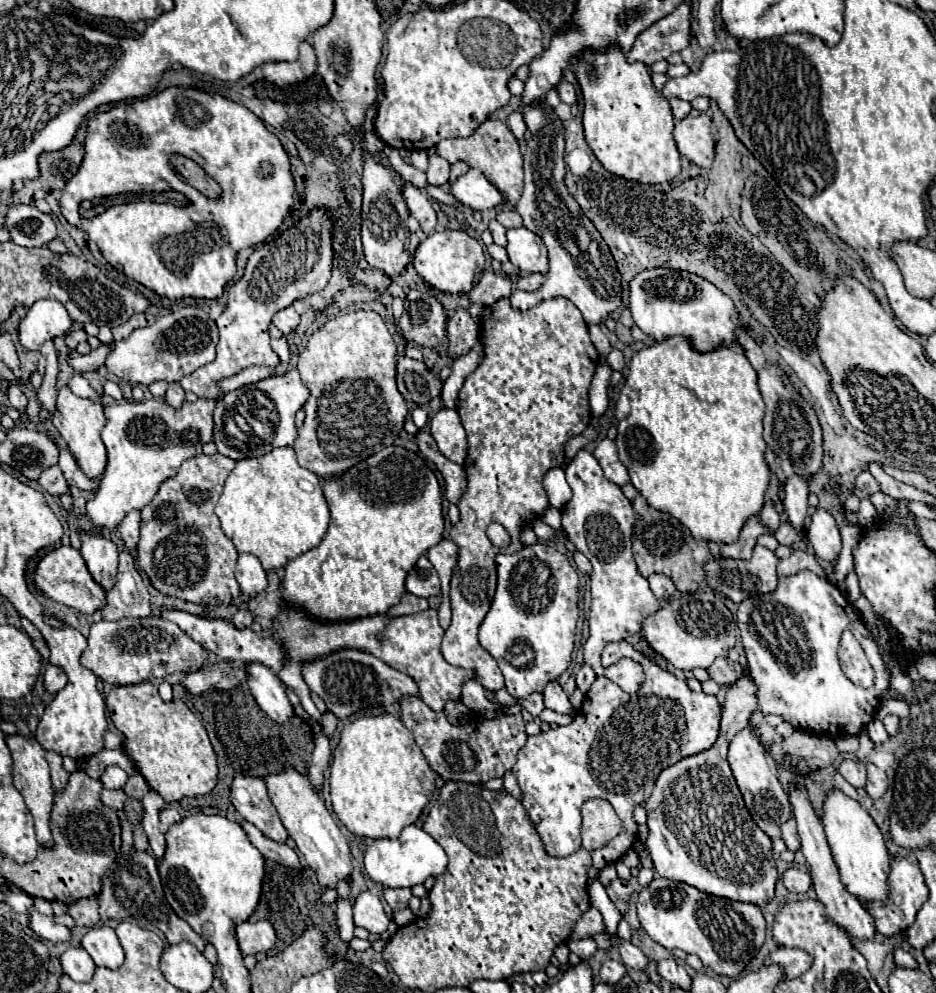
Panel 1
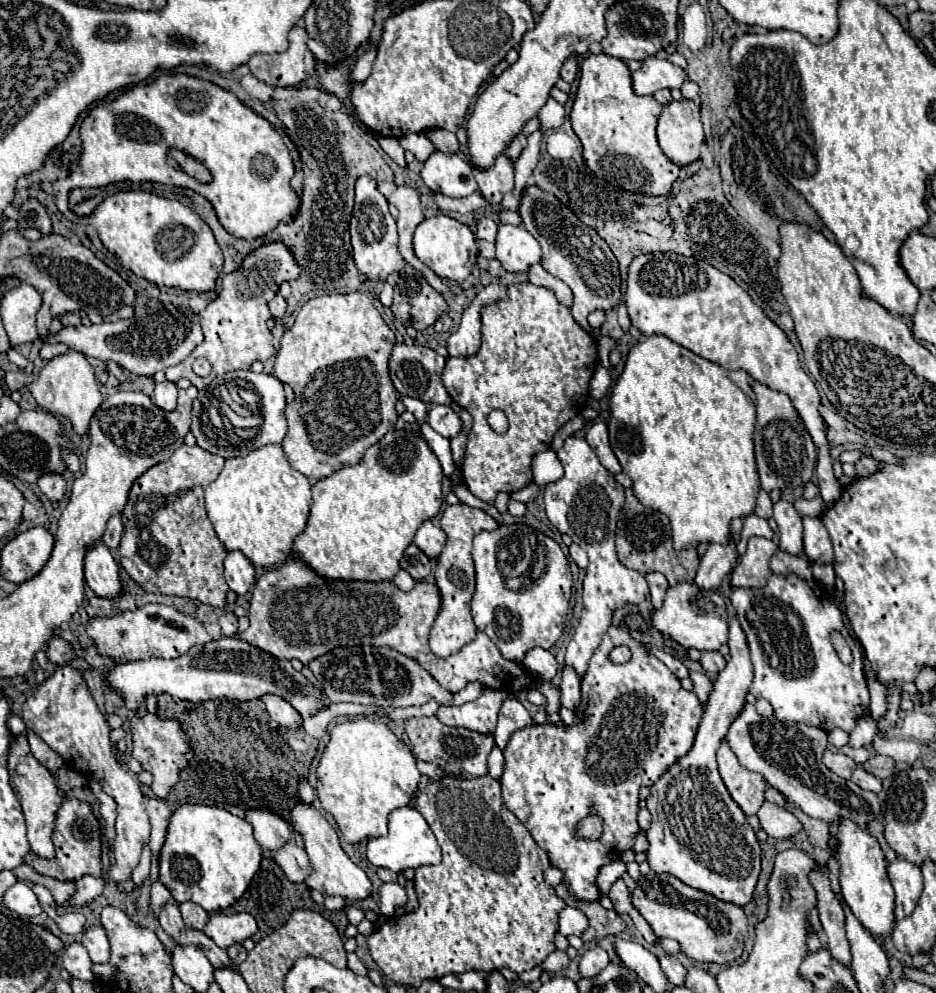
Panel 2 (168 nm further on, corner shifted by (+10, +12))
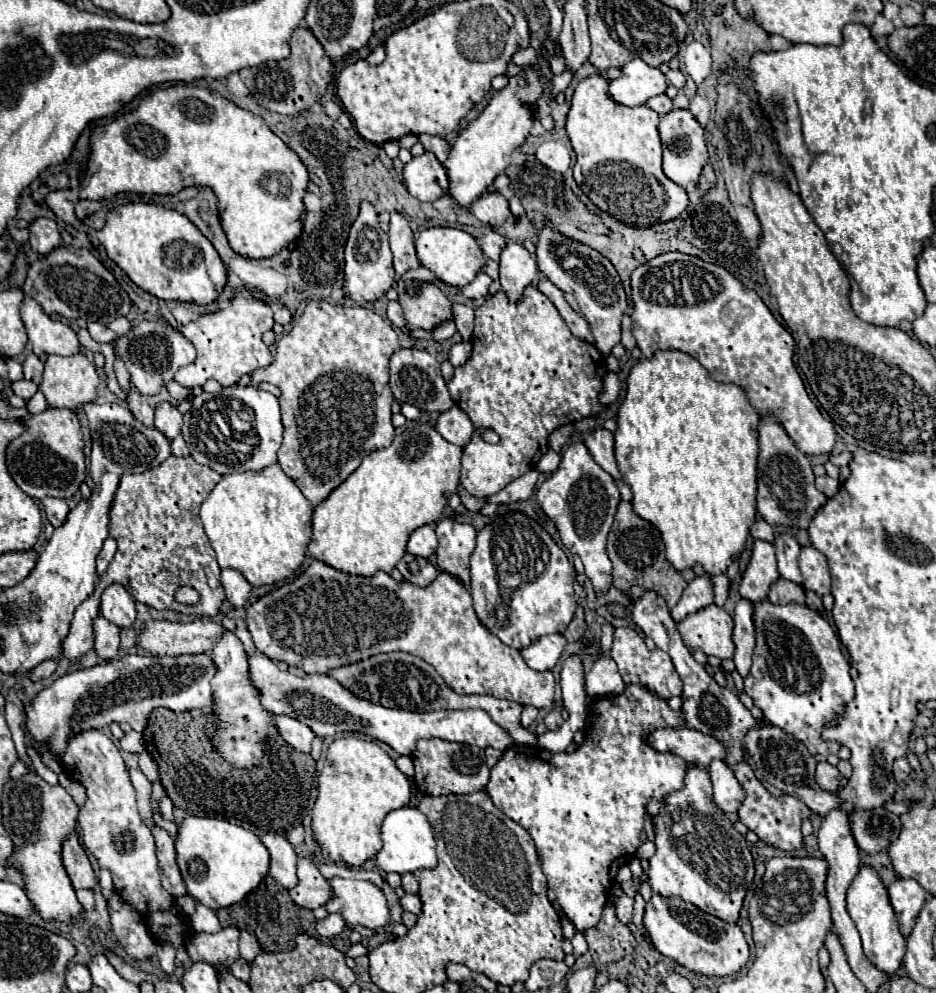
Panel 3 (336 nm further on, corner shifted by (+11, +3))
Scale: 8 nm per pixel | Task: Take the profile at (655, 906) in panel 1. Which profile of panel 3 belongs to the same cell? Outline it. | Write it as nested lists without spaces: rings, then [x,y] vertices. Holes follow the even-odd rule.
[[[653,893],[645,905],[643,925],[659,953],[675,959],[679,965],[695,973],[707,977],[729,977],[741,971],[749,961],[749,945],[737,925],[725,923],[679,897],[661,897]]]

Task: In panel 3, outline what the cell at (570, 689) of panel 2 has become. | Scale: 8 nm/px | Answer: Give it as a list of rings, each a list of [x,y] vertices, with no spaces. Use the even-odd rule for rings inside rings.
[[[555,703],[553,711],[549,711],[549,713],[547,713],[547,717],[545,717],[545,725],[547,725],[547,729],[557,731],[557,729],[561,727],[561,723],[563,723],[561,711],[563,711],[563,703]]]

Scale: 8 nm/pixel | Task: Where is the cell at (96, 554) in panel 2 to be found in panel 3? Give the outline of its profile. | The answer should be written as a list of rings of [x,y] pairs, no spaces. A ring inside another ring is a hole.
[[[111,583],[101,593],[101,615],[119,627],[131,627],[135,621],[135,599],[123,585]]]

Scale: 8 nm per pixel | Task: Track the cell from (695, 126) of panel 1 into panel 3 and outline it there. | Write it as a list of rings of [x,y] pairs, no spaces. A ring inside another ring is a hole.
[[[673,109],[661,117],[659,123],[659,137],[663,143],[663,171],[665,175],[675,181],[677,185],[685,187],[689,183],[697,183],[703,165],[709,161],[707,145],[705,145],[705,131],[697,123],[697,119],[687,109]]]

